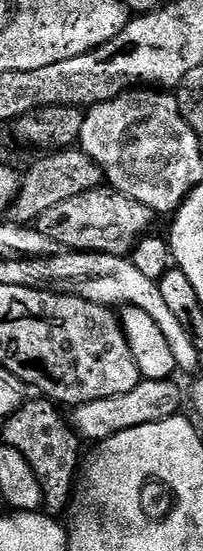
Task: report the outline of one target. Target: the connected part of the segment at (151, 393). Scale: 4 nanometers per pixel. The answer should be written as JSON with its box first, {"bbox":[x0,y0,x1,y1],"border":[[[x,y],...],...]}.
{"bbox":[71,380,183,443],"border":[[[142,380],[130,394],[111,397],[107,400],[88,402],[76,407],[71,414],[71,425],[77,431],[78,438],[86,443],[106,442],[119,432],[127,432],[141,424],[155,424],[167,420],[179,413],[183,406],[183,390],[176,386],[176,381],[146,382]]]}

